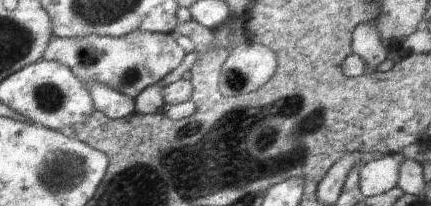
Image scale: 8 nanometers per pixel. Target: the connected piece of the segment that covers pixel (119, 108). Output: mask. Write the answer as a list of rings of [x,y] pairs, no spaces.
[[[89,81],[86,87],[89,89],[91,97],[93,97],[95,110],[100,111],[109,119],[125,119],[131,113],[135,113],[136,99],[123,95],[123,91],[119,93],[115,89],[109,89],[107,85],[101,85],[101,83],[95,83],[95,81]]]

